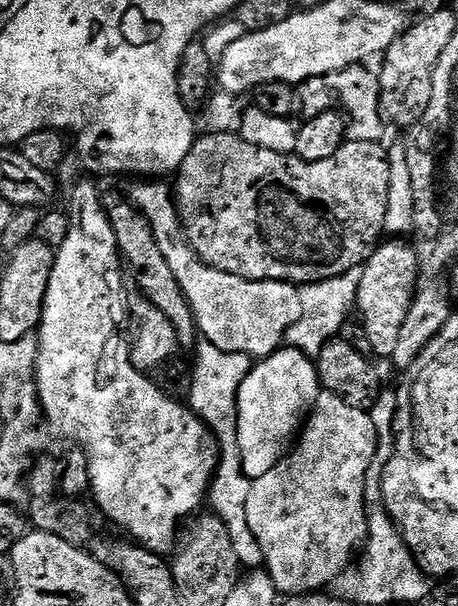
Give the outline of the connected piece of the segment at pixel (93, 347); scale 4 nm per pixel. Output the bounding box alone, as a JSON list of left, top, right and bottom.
[36,180,218,554]

